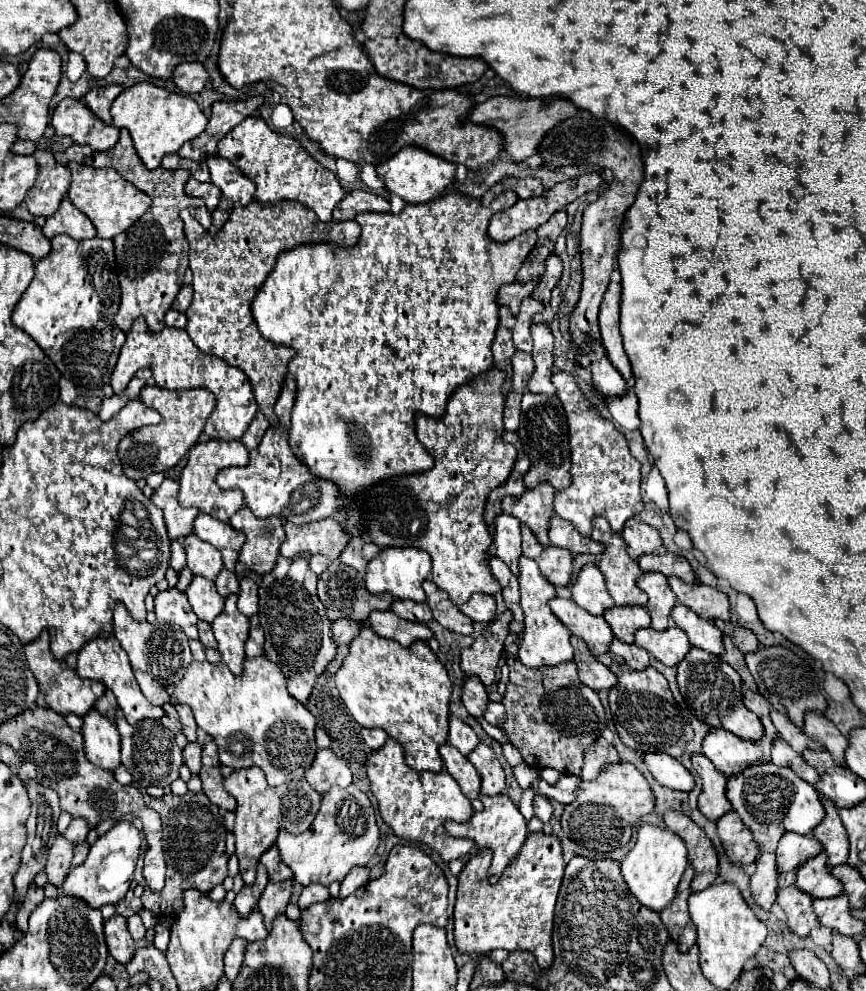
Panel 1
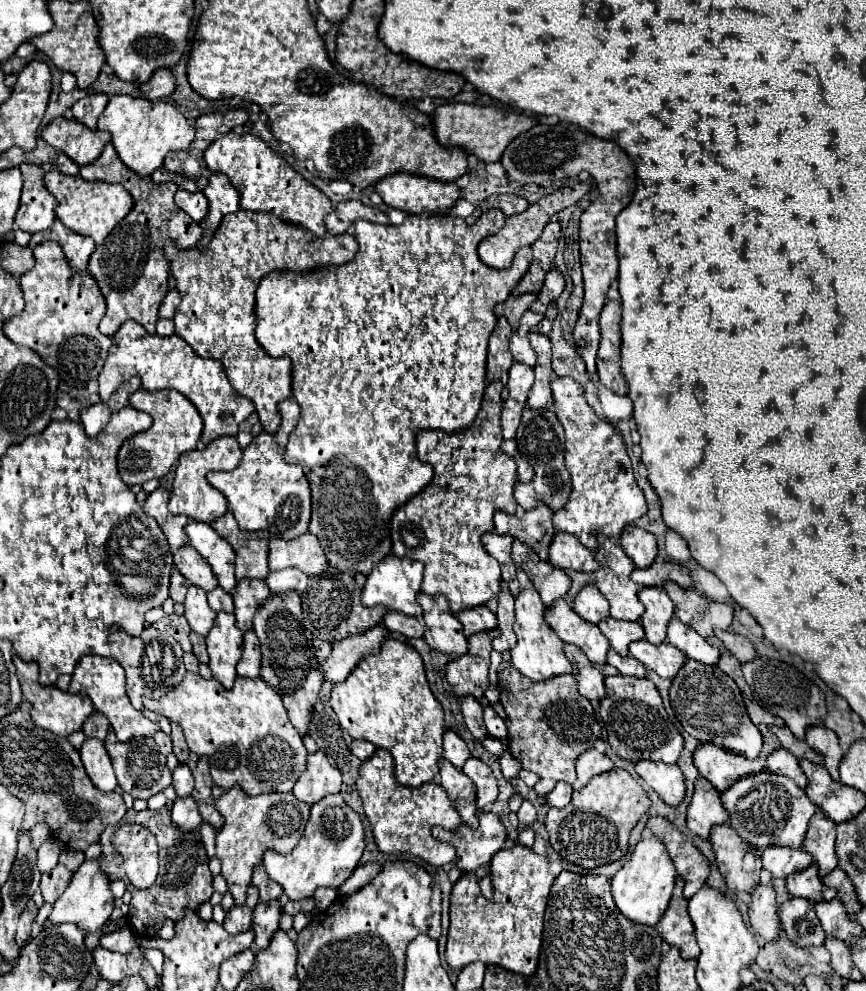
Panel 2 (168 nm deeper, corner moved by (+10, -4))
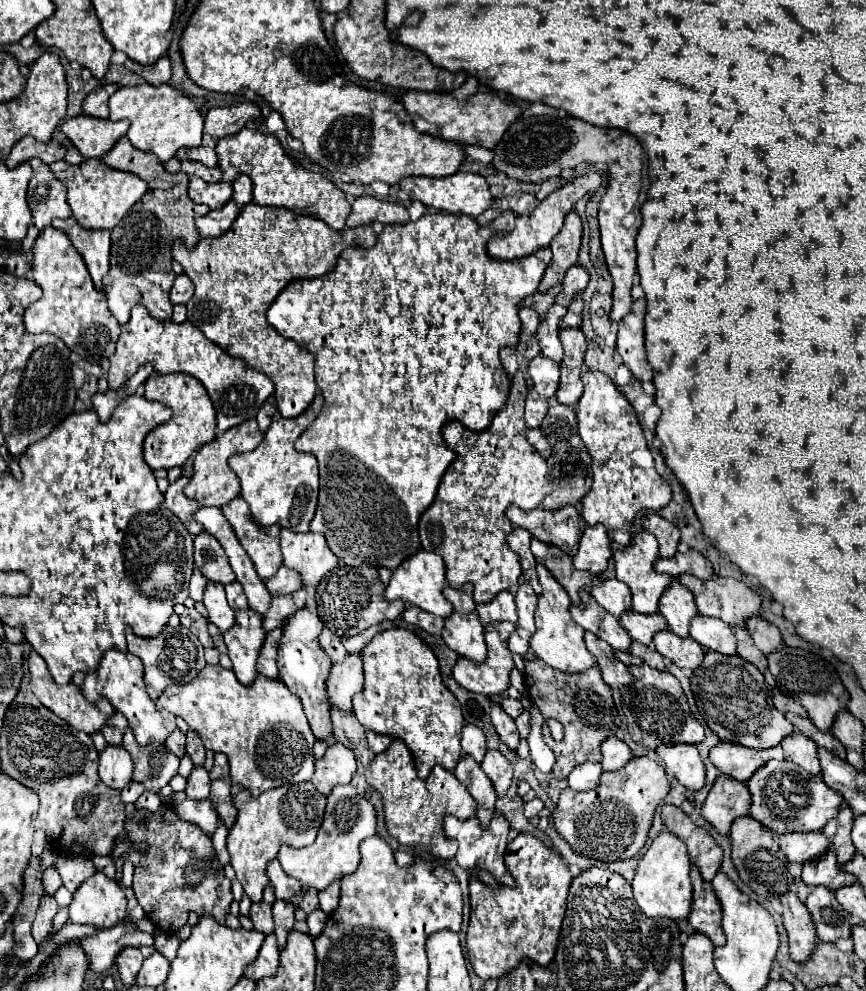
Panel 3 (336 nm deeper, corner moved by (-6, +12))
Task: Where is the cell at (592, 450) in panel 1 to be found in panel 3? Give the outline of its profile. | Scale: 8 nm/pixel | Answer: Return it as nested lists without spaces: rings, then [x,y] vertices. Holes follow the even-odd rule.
[[[582,372],[584,394],[576,406],[578,434],[592,456],[592,490],[582,500],[582,518],[588,526],[606,526],[610,538],[628,546],[632,540],[632,522],[640,510],[660,510],[672,500],[670,486],[654,468],[652,454],[646,446],[642,426],[630,402],[620,388],[602,372]]]

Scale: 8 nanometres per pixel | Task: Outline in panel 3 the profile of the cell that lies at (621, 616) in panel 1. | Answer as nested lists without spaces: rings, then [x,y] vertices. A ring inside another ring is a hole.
[[[634,610],[624,612],[624,618],[620,618],[622,626],[628,630],[628,634],[632,636],[632,640],[650,646],[652,638],[656,632],[662,632],[668,628],[666,620],[660,614],[652,614],[652,616],[644,616],[644,614],[636,614]]]

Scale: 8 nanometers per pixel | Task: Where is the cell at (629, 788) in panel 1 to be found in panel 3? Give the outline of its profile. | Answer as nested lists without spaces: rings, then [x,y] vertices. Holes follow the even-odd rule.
[[[632,758],[622,770],[604,772],[596,790],[562,790],[558,806],[552,812],[554,828],[572,846],[574,852],[586,858],[600,862],[634,858],[644,848],[654,810],[668,792],[670,780],[658,762],[650,758]]]

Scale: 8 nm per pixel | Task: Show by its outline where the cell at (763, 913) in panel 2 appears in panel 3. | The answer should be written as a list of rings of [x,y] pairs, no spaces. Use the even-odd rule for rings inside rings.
[[[794,894],[780,896],[780,902],[784,908],[782,922],[788,930],[788,940],[790,940],[790,956],[794,962],[804,964],[808,962],[810,954],[818,944],[816,926],[806,906]]]

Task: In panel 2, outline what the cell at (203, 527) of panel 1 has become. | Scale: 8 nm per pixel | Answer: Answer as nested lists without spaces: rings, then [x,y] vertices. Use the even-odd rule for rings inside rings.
[[[190,520],[186,524],[186,534],[190,538],[190,546],[194,546],[212,566],[218,578],[218,584],[226,592],[232,592],[232,588],[236,586],[232,546],[224,538],[220,538],[218,532],[210,524],[204,524],[204,522]]]

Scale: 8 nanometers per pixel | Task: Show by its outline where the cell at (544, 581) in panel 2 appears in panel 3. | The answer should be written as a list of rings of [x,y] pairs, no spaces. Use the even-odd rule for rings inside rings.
[[[532,538],[532,554],[534,554],[536,562],[544,564],[552,572],[552,576],[564,586],[564,590],[570,594],[572,604],[578,604],[580,602],[578,592],[592,584],[592,574],[576,570],[572,564],[572,558],[568,554],[564,554],[556,546],[544,544],[536,538]]]

